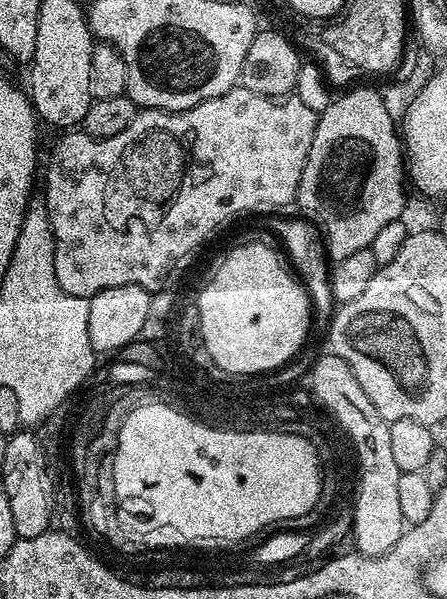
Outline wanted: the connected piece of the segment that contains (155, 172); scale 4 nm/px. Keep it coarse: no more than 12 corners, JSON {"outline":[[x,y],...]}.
{"outline":[[241,84],[47,158],[57,284],[152,292],[292,205],[319,114]]}

